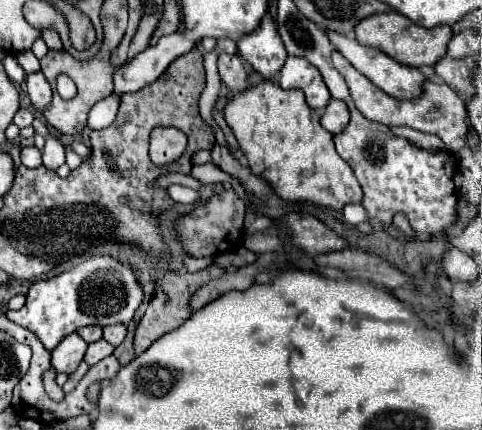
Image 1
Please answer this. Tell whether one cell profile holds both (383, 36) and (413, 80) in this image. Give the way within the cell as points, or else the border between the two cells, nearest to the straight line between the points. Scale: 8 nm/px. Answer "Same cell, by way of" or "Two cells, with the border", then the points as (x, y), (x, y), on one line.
Two cells, with the border (353, 36), (361, 45), (374, 47), (403, 65), (423, 69)

